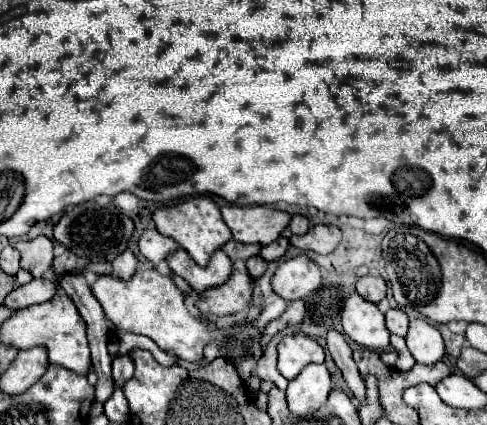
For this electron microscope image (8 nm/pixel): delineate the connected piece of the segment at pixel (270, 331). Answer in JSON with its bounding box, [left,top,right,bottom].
[261,300,307,348]

